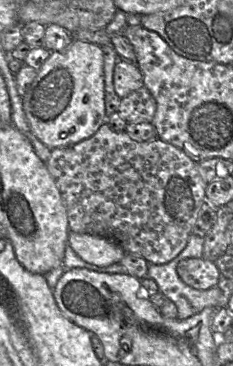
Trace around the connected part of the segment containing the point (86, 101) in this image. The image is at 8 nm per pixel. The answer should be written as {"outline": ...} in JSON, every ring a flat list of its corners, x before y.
{"outline":[[74,39,65,49,51,51,22,102,32,132,51,149,71,146,93,136,108,118,101,46]]}

